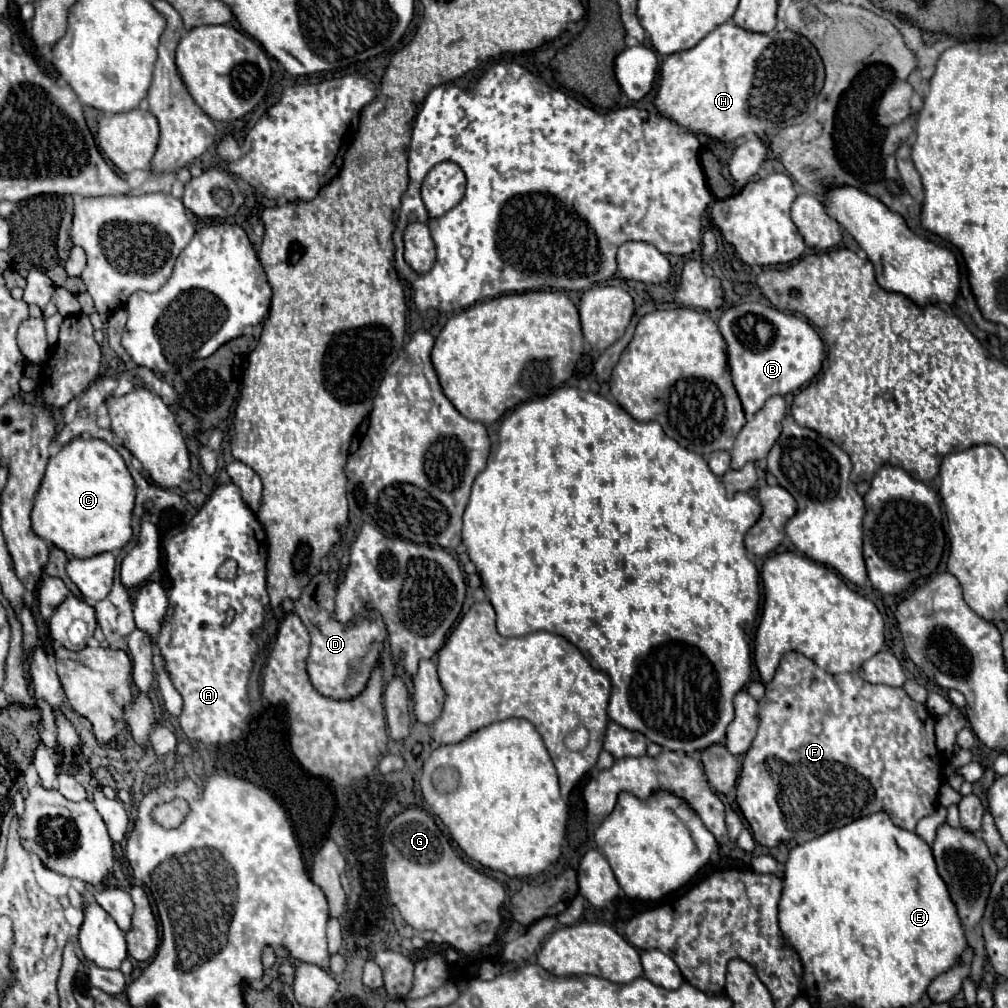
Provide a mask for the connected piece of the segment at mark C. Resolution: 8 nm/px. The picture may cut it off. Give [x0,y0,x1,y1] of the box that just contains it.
[31,438,135,558]

